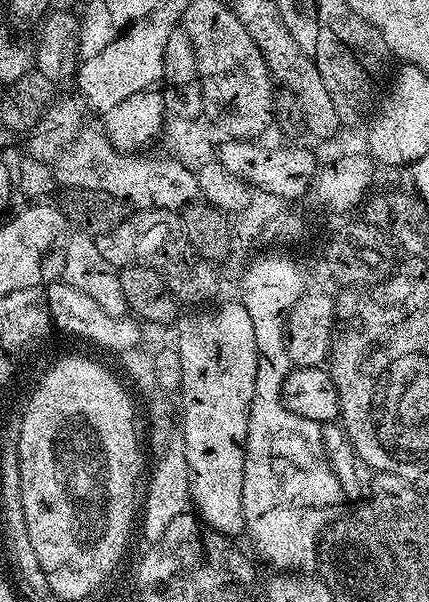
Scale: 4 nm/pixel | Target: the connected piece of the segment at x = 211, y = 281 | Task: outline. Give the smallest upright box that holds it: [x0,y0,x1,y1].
[95,207,219,304]

